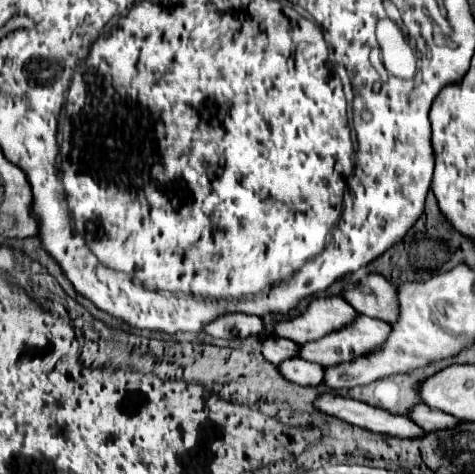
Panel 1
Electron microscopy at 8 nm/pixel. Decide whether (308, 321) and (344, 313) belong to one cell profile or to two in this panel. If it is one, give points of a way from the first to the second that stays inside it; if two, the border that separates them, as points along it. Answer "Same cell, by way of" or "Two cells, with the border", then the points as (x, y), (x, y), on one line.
Same cell, by way of (326, 316)

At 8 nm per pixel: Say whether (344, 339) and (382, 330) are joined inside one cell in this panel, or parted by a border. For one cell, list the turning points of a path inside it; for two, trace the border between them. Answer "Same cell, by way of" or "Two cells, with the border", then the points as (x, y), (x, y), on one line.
Same cell, by way of (363, 336)

